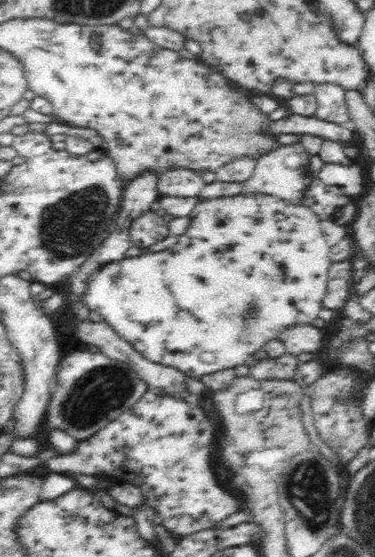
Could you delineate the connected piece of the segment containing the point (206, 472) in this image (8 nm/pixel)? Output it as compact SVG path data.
M147 391L131 409L110 421L104 429L89 439L79 441L73 451L49 459L45 464L45 473L80 473L85 475L111 475L124 479L141 489L147 503L157 511L161 525L165 529L175 529L179 535L189 535L213 527L217 521L239 511L241 501L223 487L213 471L213 451L215 451L215 433L217 427L211 425L211 419L195 405L195 401L177 398L173 395L155 395Z

